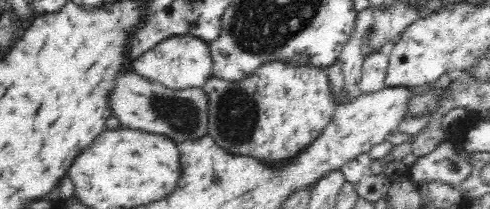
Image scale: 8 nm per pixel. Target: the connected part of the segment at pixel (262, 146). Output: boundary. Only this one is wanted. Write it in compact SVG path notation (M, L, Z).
M279 61L265 64L248 81L237 84L212 77L203 88L210 99L208 136L229 154L254 158L272 169L294 161L311 146L335 118L339 107L336 87L330 84L324 68L287 66Z

